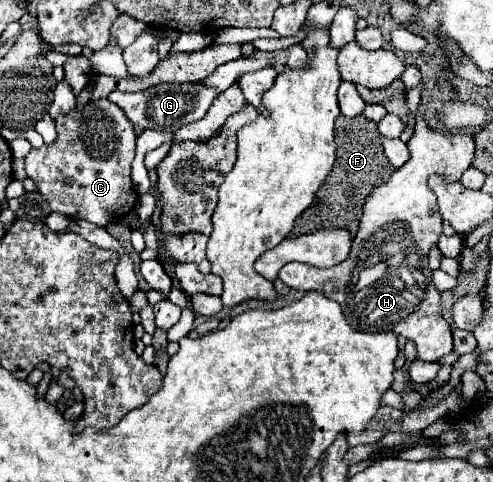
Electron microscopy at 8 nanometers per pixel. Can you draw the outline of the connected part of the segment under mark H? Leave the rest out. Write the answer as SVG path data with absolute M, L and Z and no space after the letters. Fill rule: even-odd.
M417 109L415 135L409 141L409 151L411 151L409 161L401 169L397 169L385 185L377 187L367 197L365 207L363 207L361 225L359 225L359 231L355 235L355 241L353 241L351 257L347 261L343 261L335 267L329 267L329 269L319 269L319 267L311 267L311 265L303 265L303 263L287 263L279 271L279 279L291 289L319 291L325 297L337 301L343 307L347 321L355 329L365 331L365 333L393 331L397 335L403 335L407 341L415 343L419 359L437 361L439 357L451 353L453 339L451 339L451 325L441 315L441 295L433 287L431 269L427 265L427 255L443 231L439 207L435 205L435 193L427 187L427 179L429 179L429 175L437 173L437 175L445 175L449 181L459 181L461 175L473 163L475 139L469 133L449 133L449 131L431 129L425 121L425 111ZM377 263L385 265L387 269L389 267L405 267L405 277L361 277L361 269L375 267Z

